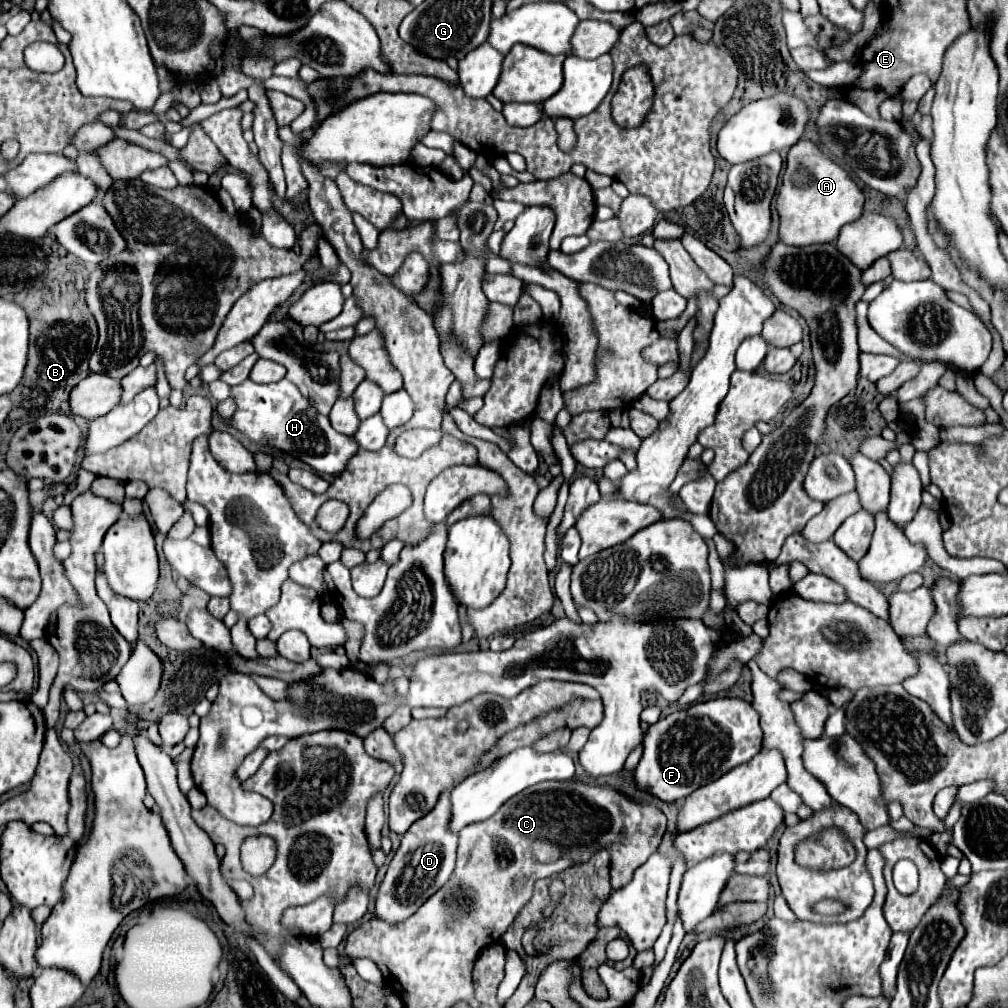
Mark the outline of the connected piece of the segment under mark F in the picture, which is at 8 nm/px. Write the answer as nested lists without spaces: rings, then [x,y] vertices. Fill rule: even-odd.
[[[715,698],[673,712],[649,726],[635,782],[663,802],[683,800],[697,788],[721,778],[731,768],[749,762],[761,750],[759,712],[741,698]]]

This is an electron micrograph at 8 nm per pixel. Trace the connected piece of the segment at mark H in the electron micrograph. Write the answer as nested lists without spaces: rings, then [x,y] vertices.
[[[287,378],[273,384],[253,384],[251,380],[245,380],[231,388],[231,398],[237,404],[237,410],[229,420],[231,428],[245,434],[257,446],[269,446],[299,458],[319,474],[341,474],[359,448],[353,436],[333,430],[329,418],[313,410],[315,406]]]

